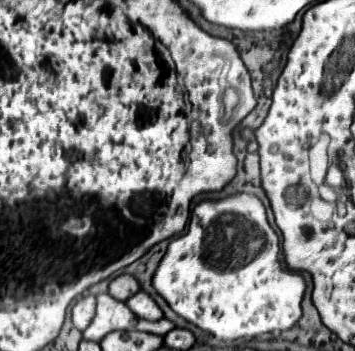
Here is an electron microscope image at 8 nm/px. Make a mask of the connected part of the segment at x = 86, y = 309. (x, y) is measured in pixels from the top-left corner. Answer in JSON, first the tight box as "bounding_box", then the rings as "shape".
{"bounding_box":[72,295,96,331],"shape":[[[84,295],[82,299],[78,299],[76,305],[72,307],[72,323],[74,323],[74,327],[84,331],[88,327],[88,323],[92,321],[94,311],[96,311],[94,295]]]}

